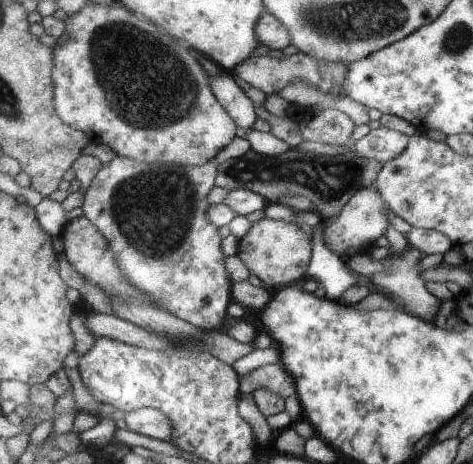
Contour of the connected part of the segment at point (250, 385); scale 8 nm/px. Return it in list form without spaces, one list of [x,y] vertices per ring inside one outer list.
[[[283,361],[261,366],[240,381],[242,393],[254,393],[257,388],[269,388],[283,398],[298,393],[298,378],[285,368]]]

